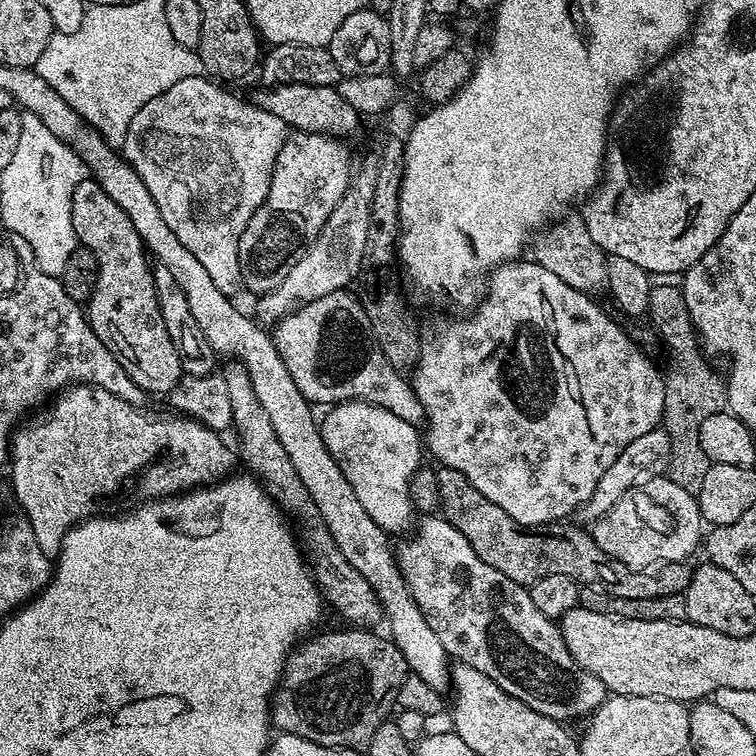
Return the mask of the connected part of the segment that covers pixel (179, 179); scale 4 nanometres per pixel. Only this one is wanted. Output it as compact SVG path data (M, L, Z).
M204 74L182 78L178 82L174 82L174 86L170 86L162 94L150 98L150 102L146 102L142 106L142 110L138 110L134 114L134 118L129 120L127 128L122 132L122 136L124 136L122 155L136 171L138 178L142 178L142 182L146 182L146 190L150 190L154 202L158 202L158 210L162 210L162 218L166 218L166 226L170 226L170 230L174 230L178 242L182 242L182 246L186 246L186 250L190 250L190 254L194 254L194 258L198 258L198 262L202 262L202 266L206 266L206 270L210 270L210 278L214 278L214 286L218 286L218 290L223 292L236 294L236 291L241 291L242 288L240 239L250 218L254 218L254 214L262 206L262 202L270 190L272 167L278 158L278 150L282 150L282 142L288 136L290 129L287 124L282 122L282 118L277 118L276 115L254 106L247 99L239 100L234 93L227 92L224 88L227 87L221 86L215 79Z

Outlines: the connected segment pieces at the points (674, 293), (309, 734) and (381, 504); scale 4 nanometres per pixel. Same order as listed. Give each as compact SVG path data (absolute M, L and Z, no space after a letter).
M655 283L650 294L648 303L649 317L656 320L656 330L666 344L670 362L669 370L665 371L664 394L663 394L663 421L662 427L665 432L671 436L671 460L668 463L667 475L670 480L678 483L688 492L693 494L700 492L702 481L706 476L711 461L706 458L706 452L701 446L701 428L702 423L711 420L716 415L721 415L727 409L727 385L720 377L708 366L704 360L705 355L696 334L696 327L693 326L693 320L690 318L689 311L686 308L685 294L681 285Z
M355 626L345 627L345 632L324 632L321 636L313 635L305 639L289 656L288 661L284 663L284 673L280 675L280 682L276 686L276 691L272 694L270 701L270 720L273 725L277 724L280 732L289 732L298 734L298 738L306 738L310 742L318 742L327 748L355 748L363 749L374 738L374 730L382 726L385 720L393 715L397 707L396 699L402 690L402 682L410 675L410 669L406 658L402 658L402 650L387 635L375 636L377 633L372 630L361 630Z
M343 400L340 404L333 404L328 412L319 421L322 442L326 442L326 450L338 462L342 474L346 474L346 482L350 482L350 490L362 502L366 514L378 522L382 531L395 534L400 530L413 525L412 512L414 513L414 493L412 491L412 479L414 474L422 467L420 460L420 448L422 452L422 432L417 425L410 422L402 422L398 414L390 414L377 404L371 404L365 400Z

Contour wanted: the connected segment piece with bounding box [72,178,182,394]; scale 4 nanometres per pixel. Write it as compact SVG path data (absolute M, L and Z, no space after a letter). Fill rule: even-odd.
M85 178L74 190L72 221L77 241L93 252L99 264L92 296L86 303L88 325L94 334L98 334L98 338L102 338L106 350L114 354L122 370L134 378L134 382L145 394L170 393L182 377L180 359L178 350L174 350L174 342L170 342L170 334L166 334L166 322L162 322L160 303L154 290L153 265L146 255L142 238L138 238L138 230L134 230L134 222L126 218L126 210L122 210L122 206L118 206L118 202L114 202L114 198L110 198L110 194L106 194L106 190L102 190L102 186L91 178Z

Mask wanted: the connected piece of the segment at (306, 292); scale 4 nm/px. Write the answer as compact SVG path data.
M375 155L365 158L364 165L361 168L359 165L358 171L353 175L348 191L340 199L338 206L334 206L330 218L326 218L318 238L314 238L306 254L298 258L298 263L291 268L290 274L282 278L282 286L263 293L257 299L260 301L256 304L254 316L261 325L279 324L301 304L314 302L314 298L324 298L326 294L343 292L356 275L361 275L366 232L370 225L371 198L374 197L374 188L377 185L378 168L379 159Z

